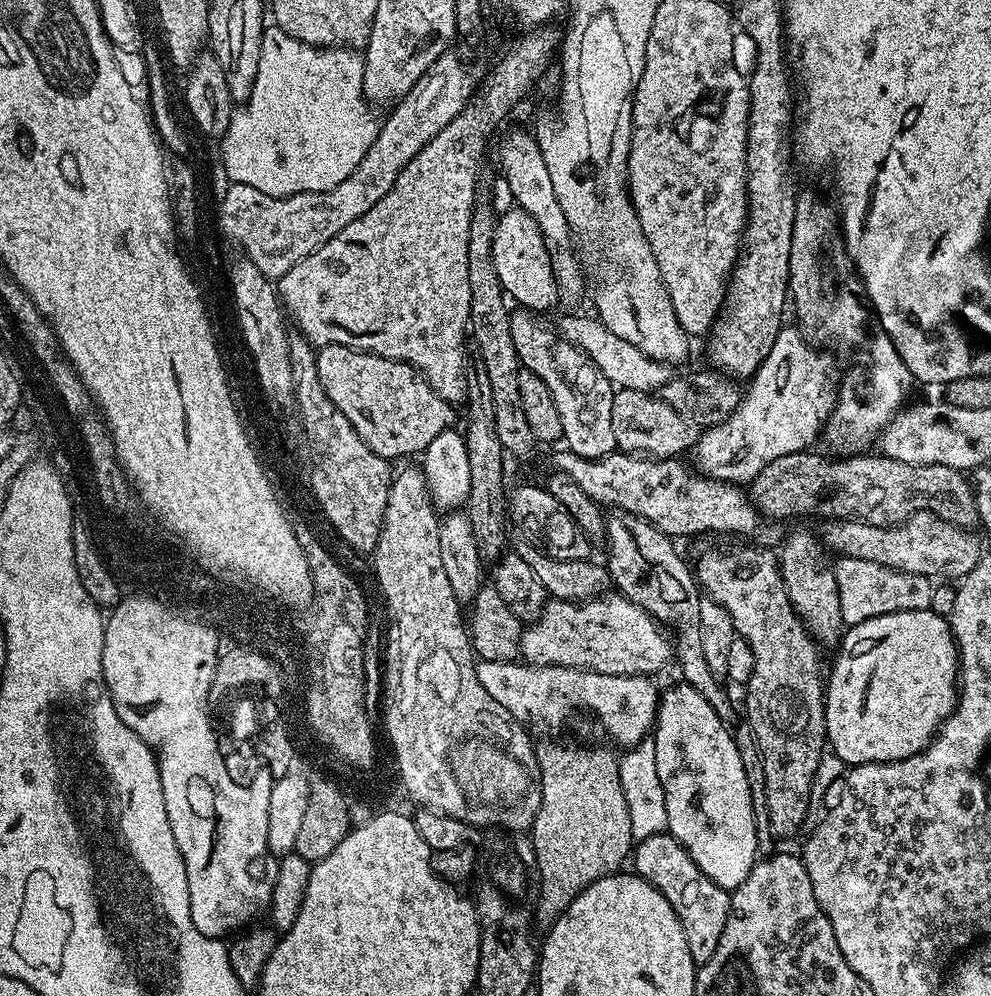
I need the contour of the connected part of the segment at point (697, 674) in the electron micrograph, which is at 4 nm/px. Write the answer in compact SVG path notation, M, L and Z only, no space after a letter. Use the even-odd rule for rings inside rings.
M616 514L612 524L606 528L607 539L612 539L608 544L608 560L606 567L608 579L614 585L615 591L621 592L630 602L642 606L642 610L651 612L661 625L676 628L676 640L674 636L674 654L684 666L683 683L689 684L720 716L722 723L729 726L737 723L736 708L728 698L722 697L721 690L716 686L717 679L712 671L706 666L706 656L702 654L702 634L700 633L700 605L702 592L698 587L695 575L688 574L684 580L684 597L680 600L680 588L672 575L680 568L680 556L664 544L660 552L652 552L656 544L658 533L647 520L641 516ZM701 596L701 597L700 597Z

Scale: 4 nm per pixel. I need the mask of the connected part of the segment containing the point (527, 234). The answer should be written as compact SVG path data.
M512 206L505 216L503 213L499 217L495 234L495 269L498 270L500 285L505 293L513 301L516 299L521 309L536 310L539 304L548 308L555 300L558 300L558 292L548 258L548 248L544 244L534 218L519 206Z

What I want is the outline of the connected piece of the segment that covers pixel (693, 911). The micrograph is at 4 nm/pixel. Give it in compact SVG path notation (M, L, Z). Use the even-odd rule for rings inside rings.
M667 831L639 841L634 848L634 860L635 856L635 875L658 889L662 898L670 902L674 914L678 914L678 922L682 922L682 930L686 934L686 946L690 950L692 961L698 966L710 962L722 938L722 930L726 930L732 901L729 889L718 886L704 874L694 862L694 858L690 858L686 849Z

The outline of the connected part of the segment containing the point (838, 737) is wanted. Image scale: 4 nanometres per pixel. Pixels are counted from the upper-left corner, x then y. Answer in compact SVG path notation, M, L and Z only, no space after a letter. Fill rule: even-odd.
M923 608L922 610L906 610L905 612L891 612L882 614L878 618L866 618L866 622L851 625L841 635L838 647L835 649L836 661L832 664L832 673L827 673L826 687L824 689L824 731L831 751L846 766L857 764L884 764L887 760L901 760L906 756L913 756L915 752L927 747L929 740L939 729L943 720L952 713L956 707L958 694L955 684L958 678L958 649L952 639L951 629L945 617L939 616Z

